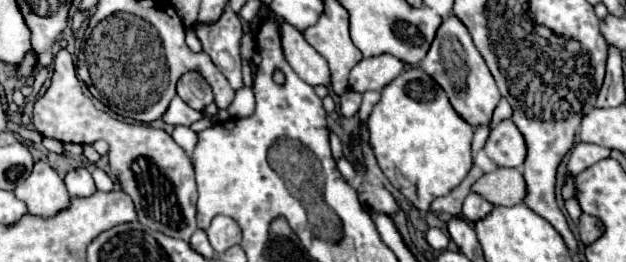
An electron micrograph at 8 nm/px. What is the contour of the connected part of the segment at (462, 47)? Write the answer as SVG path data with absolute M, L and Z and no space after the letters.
M448 16L442 26L438 28L436 40L432 42L432 48L428 50L426 58L422 60L424 72L434 78L440 88L448 94L448 100L452 108L470 124L470 126L490 126L492 114L500 102L500 92L496 88L496 82L492 80L492 74L488 72L488 66L484 64L480 52L472 44L470 32L456 20L456 16Z

